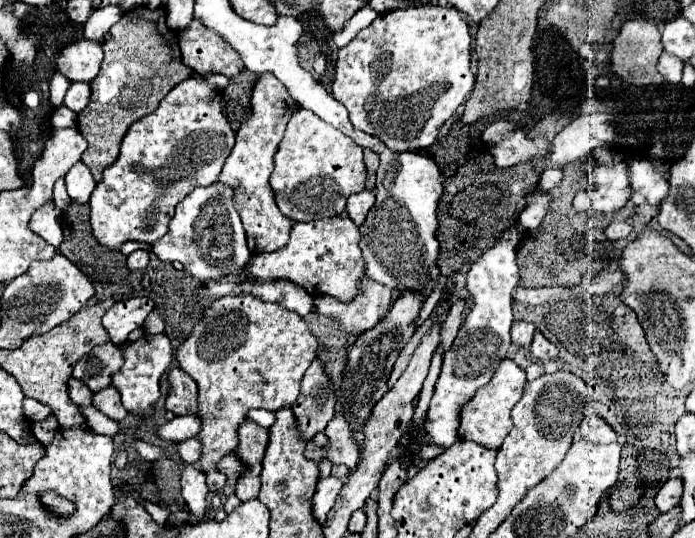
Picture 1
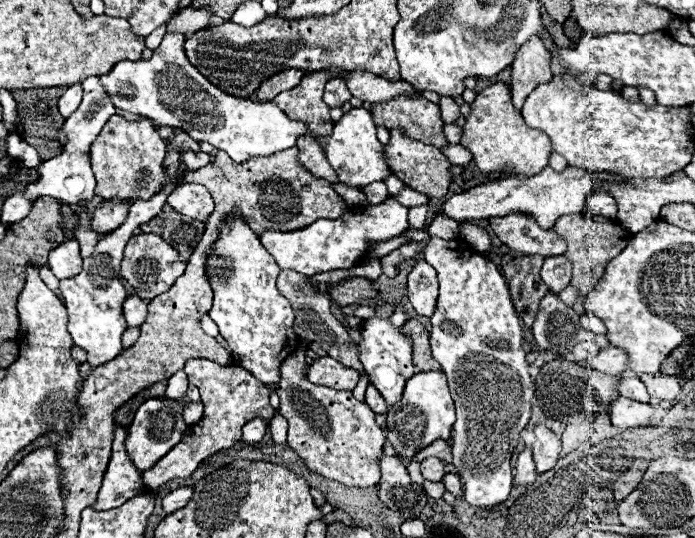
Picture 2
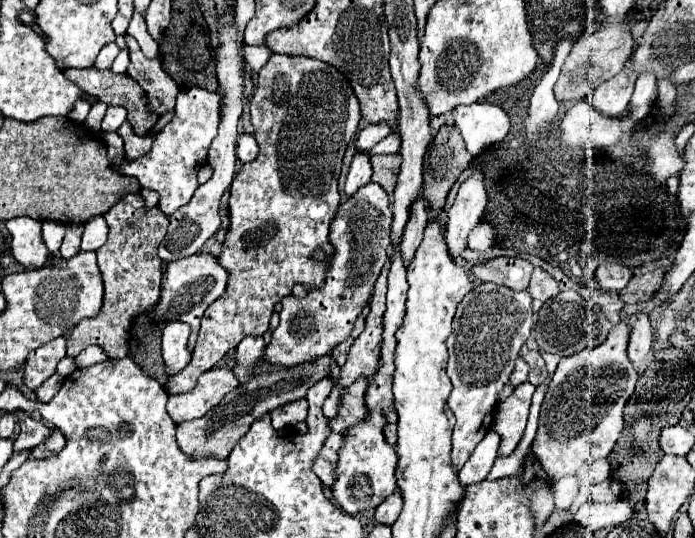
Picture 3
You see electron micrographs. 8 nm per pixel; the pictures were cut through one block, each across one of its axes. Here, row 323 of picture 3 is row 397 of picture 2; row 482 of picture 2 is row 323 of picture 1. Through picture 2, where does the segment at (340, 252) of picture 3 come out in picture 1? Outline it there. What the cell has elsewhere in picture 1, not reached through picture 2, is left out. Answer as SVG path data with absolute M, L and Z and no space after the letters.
M370 278L362 280L360 288L362 294L348 304L342 304L332 296L320 296L314 300L314 310L326 318L338 318L346 332L362 334L374 328L390 310L392 290Z

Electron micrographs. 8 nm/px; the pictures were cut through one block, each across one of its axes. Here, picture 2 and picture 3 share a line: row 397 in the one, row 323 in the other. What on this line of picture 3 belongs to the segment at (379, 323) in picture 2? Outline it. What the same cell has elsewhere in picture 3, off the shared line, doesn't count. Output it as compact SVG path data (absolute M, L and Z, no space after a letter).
M394 248L390 256L392 256L392 268L388 272L388 294L386 294L386 312L384 312L384 332L382 332L384 338L380 344L380 368L368 380L368 390L364 396L364 404L366 404L364 418L342 432L344 444L340 446L340 454L338 454L336 480L330 488L334 502L346 514L352 514L352 516L368 508L376 508L396 488L394 470L396 470L398 458L396 458L396 450L384 438L384 426L388 424L386 414L394 410L394 396L390 394L390 378L394 378L394 346L396 346L394 334L402 324L408 282L406 282L406 268L400 258L400 248Z

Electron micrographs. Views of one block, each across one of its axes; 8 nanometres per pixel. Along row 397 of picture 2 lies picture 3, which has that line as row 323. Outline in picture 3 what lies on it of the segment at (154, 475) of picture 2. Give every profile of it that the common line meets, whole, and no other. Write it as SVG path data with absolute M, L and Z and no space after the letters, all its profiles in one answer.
M272 54L268 64L258 72L256 92L250 100L250 116L254 136L260 144L260 154L254 162L242 166L230 186L230 230L220 254L220 264L230 272L228 288L224 296L220 296L206 308L198 342L192 350L192 362L182 372L168 378L168 394L190 392L200 374L208 372L218 360L222 360L228 350L236 348L242 338L262 336L268 330L274 306L282 300L282 296L288 296L296 284L314 290L322 286L322 282L326 282L326 270L330 266L326 260L314 258L314 252L322 250L326 256L332 256L334 250L328 240L328 232L330 222L336 218L340 206L338 178L342 156L360 122L360 110L354 90L348 80L330 64L314 58Z

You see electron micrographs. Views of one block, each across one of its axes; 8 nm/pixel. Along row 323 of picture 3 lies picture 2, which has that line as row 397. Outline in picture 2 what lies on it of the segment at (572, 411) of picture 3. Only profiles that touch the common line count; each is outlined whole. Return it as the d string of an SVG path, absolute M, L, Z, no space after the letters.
M618 396L618 400L614 400L610 406L610 420L616 428L638 428L638 426L648 426L652 422L654 412L656 406L652 404Z

